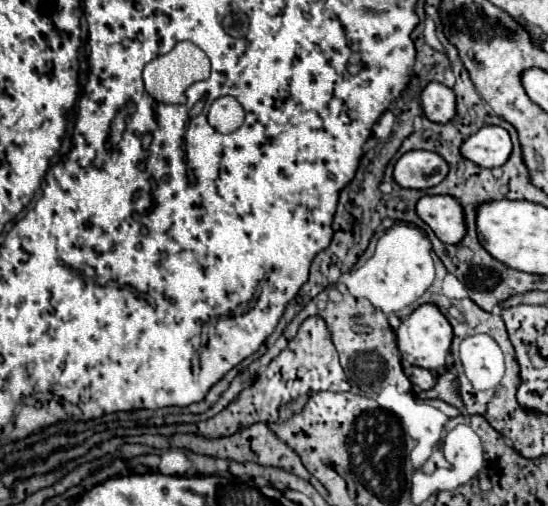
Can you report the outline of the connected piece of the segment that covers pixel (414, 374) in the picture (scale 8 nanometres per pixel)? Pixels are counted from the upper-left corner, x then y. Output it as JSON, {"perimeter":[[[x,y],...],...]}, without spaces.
{"perimeter":[[[405,364],[405,366],[403,366],[403,372],[405,372],[405,376],[407,376],[415,386],[419,386],[421,390],[429,390],[429,388],[435,386],[435,374],[429,372],[429,370],[425,370],[425,368]]]}

